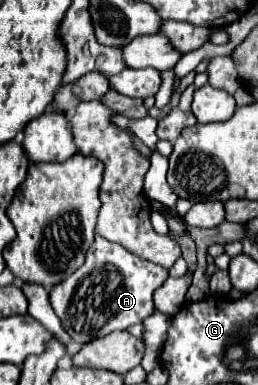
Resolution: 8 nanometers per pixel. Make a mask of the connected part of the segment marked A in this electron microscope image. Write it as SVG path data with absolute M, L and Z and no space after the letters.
M95 235L85 263L71 277L51 289L49 301L69 337L77 345L85 345L97 337L123 331L129 325L141 323L145 317L149 317L155 311L153 293L163 285L165 279L167 269L161 265L153 265L151 261L133 255L121 245Z

